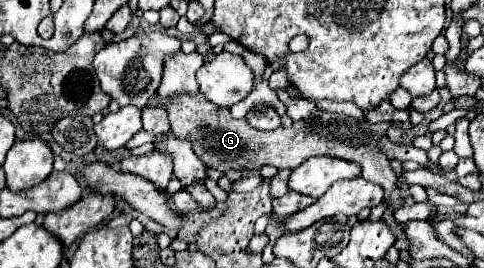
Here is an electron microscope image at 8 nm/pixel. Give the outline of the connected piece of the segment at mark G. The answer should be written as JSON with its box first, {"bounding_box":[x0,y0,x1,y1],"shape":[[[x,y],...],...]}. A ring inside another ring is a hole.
{"bounding_box":[149,92,403,212],"shape":[[[201,92],[195,96],[181,94],[173,98],[159,98],[157,94],[151,98],[149,106],[153,108],[165,108],[171,122],[171,132],[181,138],[189,140],[193,144],[195,154],[209,166],[219,172],[229,170],[259,170],[265,164],[275,166],[277,170],[283,168],[297,168],[311,156],[333,156],[357,162],[363,168],[363,178],[377,182],[385,190],[385,200],[393,212],[403,206],[403,190],[399,188],[399,178],[389,166],[387,154],[379,148],[379,140],[387,136],[387,122],[371,124],[371,122],[359,122],[351,116],[329,112],[329,110],[315,110],[309,118],[295,120],[289,128],[279,126],[275,130],[257,130],[247,124],[245,118],[237,120],[231,116],[229,108],[219,108],[211,104]],[[185,98],[189,98],[185,102]]]}

